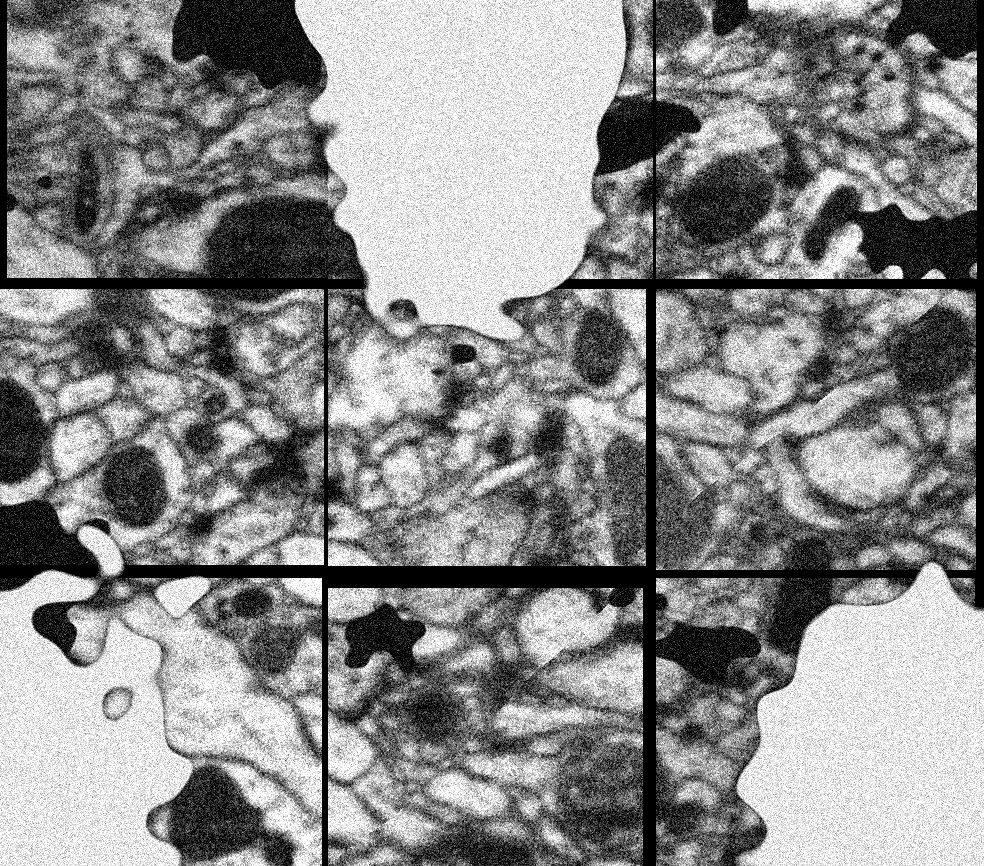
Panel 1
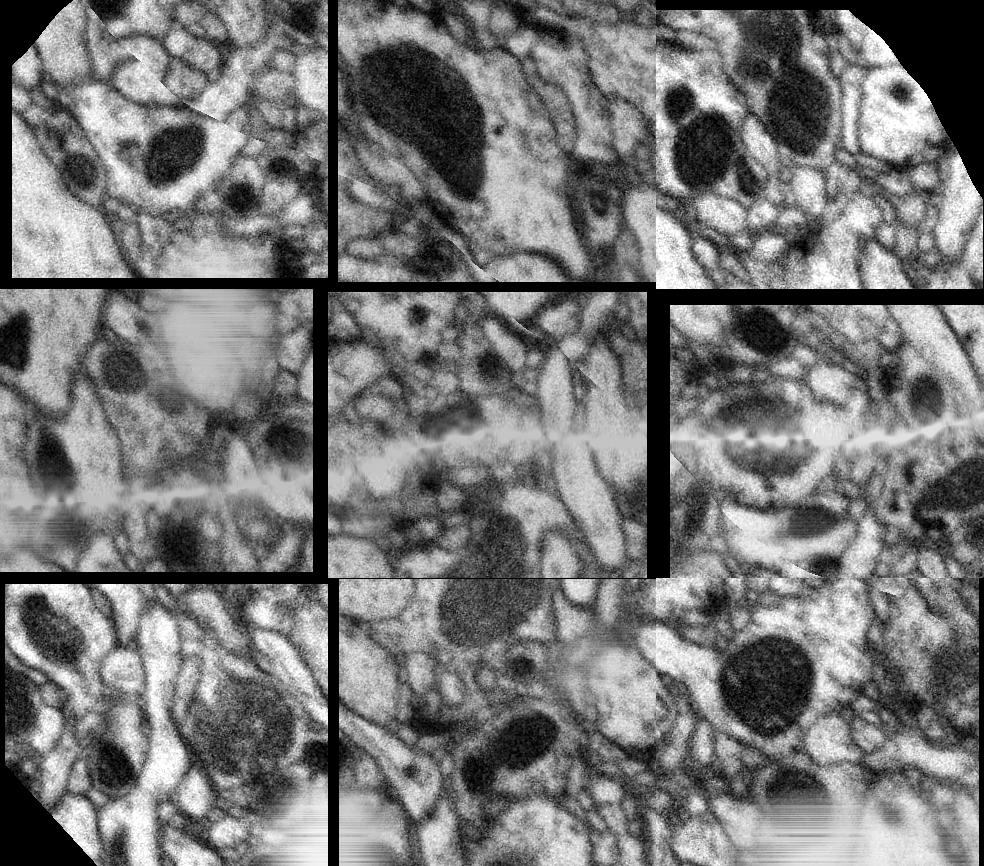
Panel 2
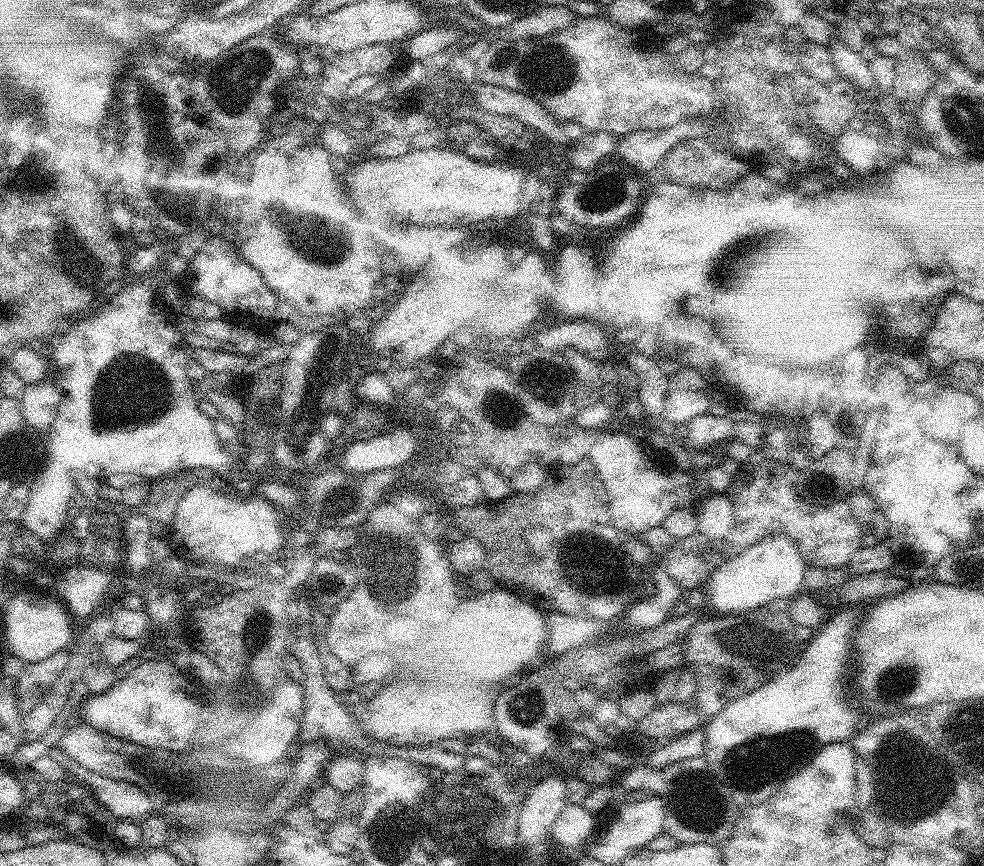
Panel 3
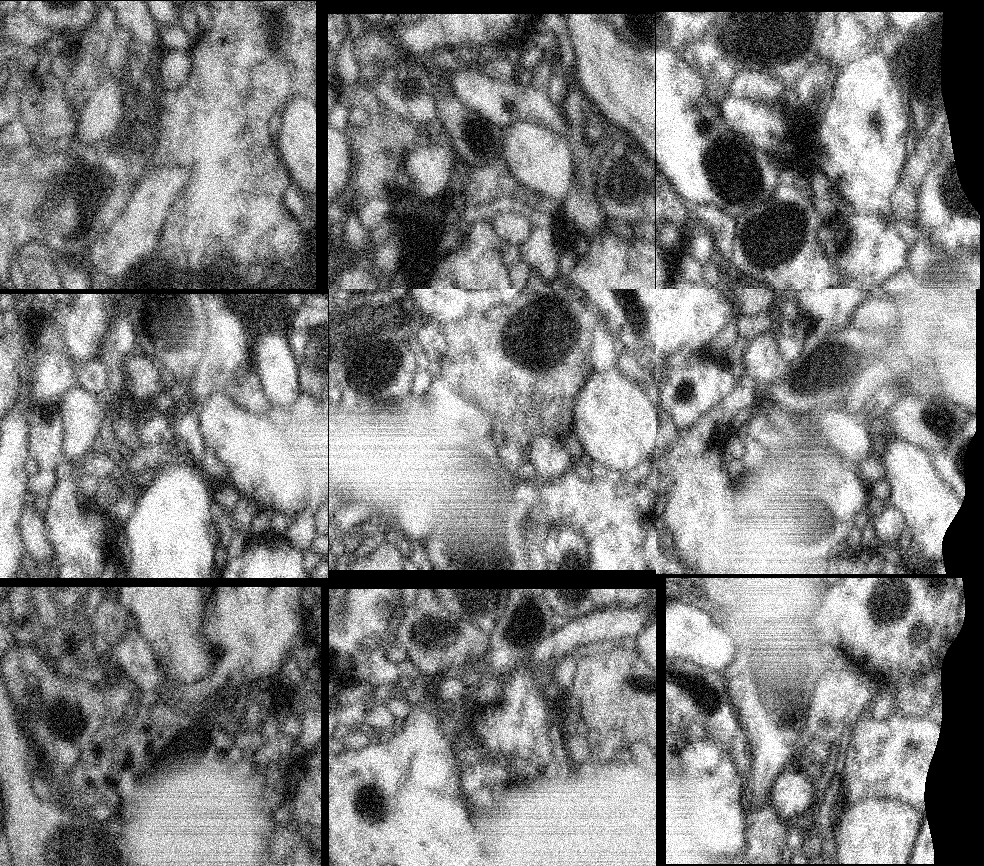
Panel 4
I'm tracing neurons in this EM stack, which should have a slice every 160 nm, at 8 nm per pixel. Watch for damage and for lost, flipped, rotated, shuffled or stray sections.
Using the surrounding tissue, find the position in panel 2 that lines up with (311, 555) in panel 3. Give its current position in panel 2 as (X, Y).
(547, 653)

